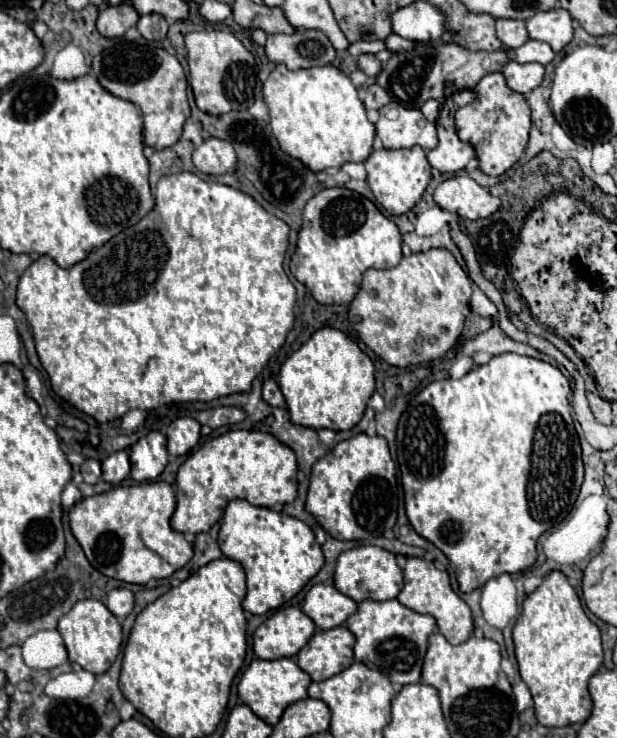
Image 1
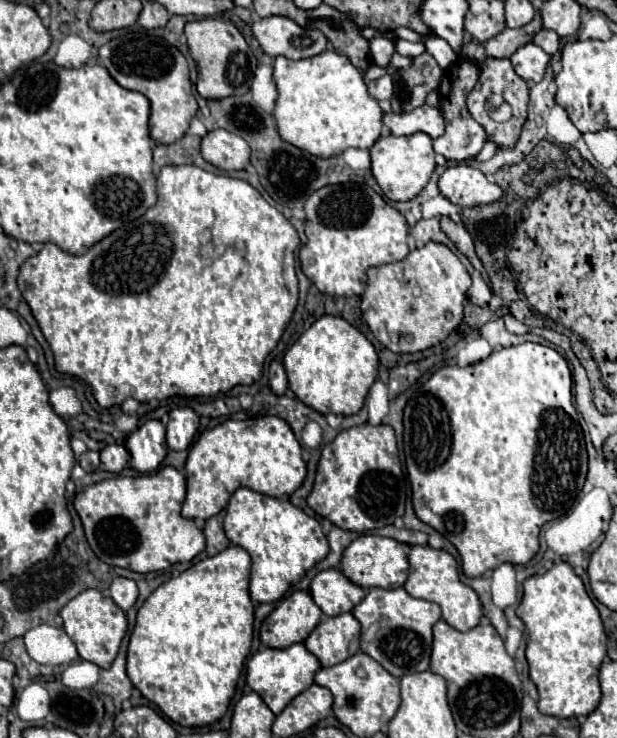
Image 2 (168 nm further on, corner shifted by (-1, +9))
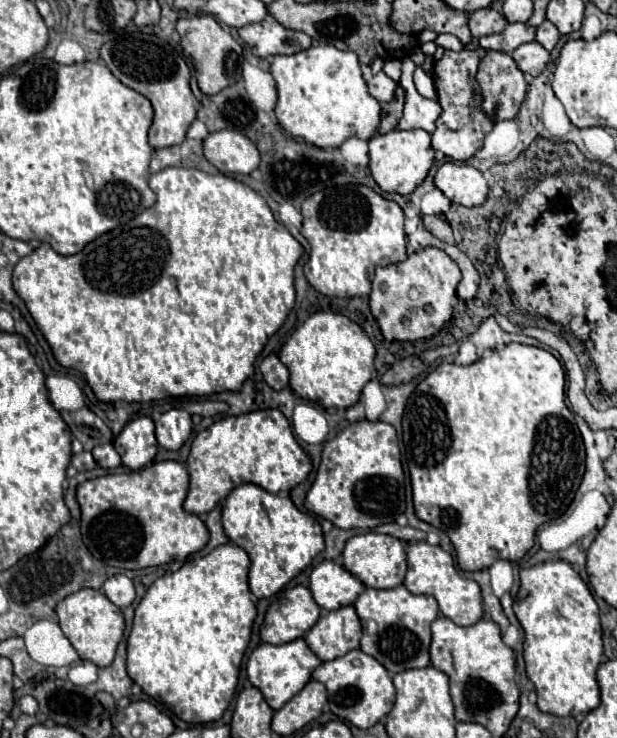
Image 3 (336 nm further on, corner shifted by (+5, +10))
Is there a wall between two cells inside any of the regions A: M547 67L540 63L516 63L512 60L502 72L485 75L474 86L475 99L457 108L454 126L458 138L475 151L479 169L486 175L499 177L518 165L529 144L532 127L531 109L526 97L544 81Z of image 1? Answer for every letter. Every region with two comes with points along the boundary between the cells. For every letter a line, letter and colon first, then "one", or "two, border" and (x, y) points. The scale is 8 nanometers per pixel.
A: two, border (502, 72), (507, 86), (525, 97)

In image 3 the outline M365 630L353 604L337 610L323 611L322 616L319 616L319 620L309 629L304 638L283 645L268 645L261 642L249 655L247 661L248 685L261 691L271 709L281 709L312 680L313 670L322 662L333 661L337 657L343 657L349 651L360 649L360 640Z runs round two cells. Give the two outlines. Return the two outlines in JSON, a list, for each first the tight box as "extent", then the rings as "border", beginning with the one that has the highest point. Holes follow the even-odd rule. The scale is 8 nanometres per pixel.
[{"extent":[304,604,365,662],"border":[[[353,604],[332,611],[323,611],[322,616],[304,636],[309,649],[321,662],[333,661],[360,649],[360,640],[365,632]]]},{"extent":[247,638,321,710],"border":[[[304,638],[295,639],[283,645],[268,645],[261,642],[249,655],[247,661],[248,685],[261,691],[267,705],[278,710],[297,695],[305,684],[312,680],[312,673],[321,665],[321,659],[307,646]]]}]

